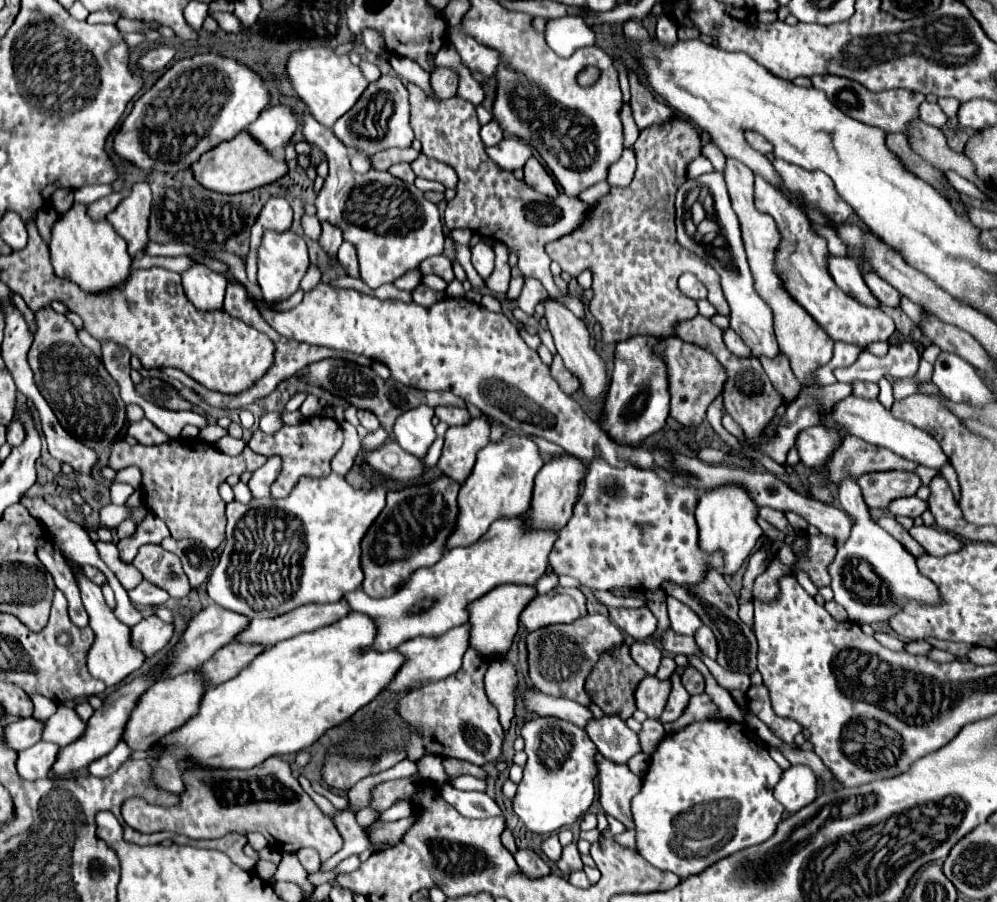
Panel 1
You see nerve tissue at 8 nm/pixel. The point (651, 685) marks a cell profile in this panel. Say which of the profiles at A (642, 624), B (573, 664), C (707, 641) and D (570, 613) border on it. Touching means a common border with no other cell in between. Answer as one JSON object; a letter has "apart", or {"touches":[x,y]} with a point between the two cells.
{"A":"apart","B":"apart","C":"apart","D":"apart"}

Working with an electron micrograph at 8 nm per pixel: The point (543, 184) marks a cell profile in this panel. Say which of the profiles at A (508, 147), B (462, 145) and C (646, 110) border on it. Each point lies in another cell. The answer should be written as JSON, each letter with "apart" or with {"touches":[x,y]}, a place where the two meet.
{"A":{"touches":[528,159]},"B":{"touches":[540,192]},"C":"apart"}

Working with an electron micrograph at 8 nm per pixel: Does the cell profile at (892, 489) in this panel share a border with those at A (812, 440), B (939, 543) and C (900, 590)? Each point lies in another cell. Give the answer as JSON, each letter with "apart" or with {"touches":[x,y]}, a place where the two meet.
{"A":"apart","B":"apart","C":{"touches":[861,494]}}

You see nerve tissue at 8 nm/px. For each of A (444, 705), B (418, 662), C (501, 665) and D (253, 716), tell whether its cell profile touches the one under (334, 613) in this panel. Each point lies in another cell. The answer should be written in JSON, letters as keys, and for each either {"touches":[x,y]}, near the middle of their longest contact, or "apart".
{"A":"apart","B":"apart","C":"apart","D":{"touches":[309,630]}}

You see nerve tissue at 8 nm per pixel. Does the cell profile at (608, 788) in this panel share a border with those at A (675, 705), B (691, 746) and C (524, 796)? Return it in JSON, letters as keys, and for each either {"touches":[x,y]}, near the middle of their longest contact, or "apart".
{"A":"apart","B":{"touches":[631,802]},"C":{"touches":[596,765]}}

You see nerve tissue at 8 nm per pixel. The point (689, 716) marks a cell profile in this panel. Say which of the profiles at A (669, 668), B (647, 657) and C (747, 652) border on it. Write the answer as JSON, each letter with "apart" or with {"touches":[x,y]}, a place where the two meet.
{"A":"apart","B":"apart","C":"apart"}

